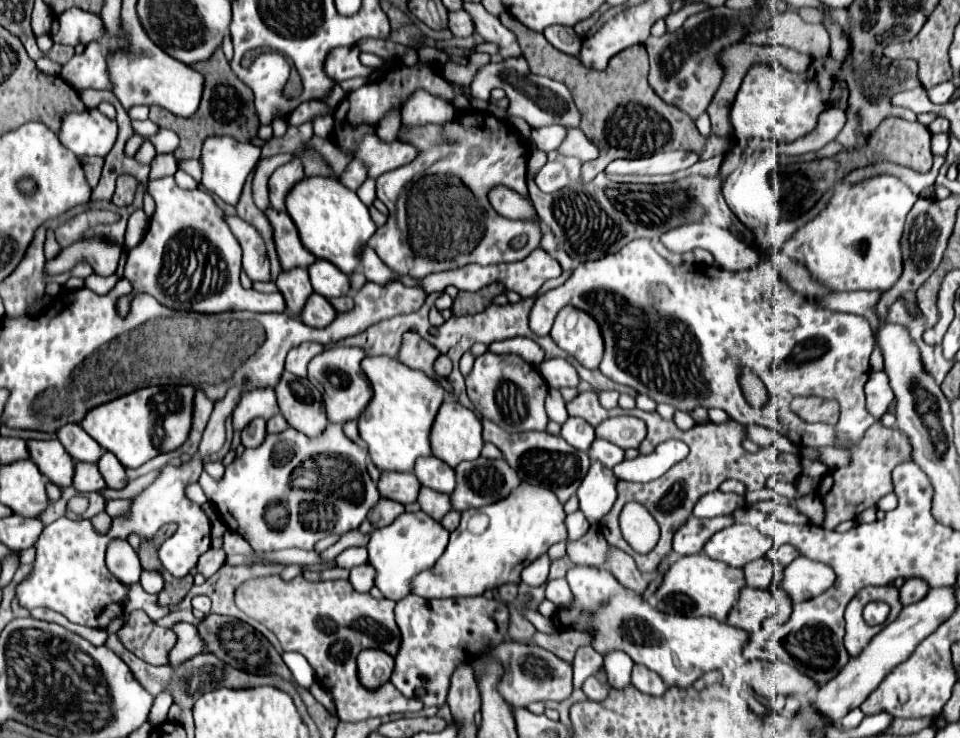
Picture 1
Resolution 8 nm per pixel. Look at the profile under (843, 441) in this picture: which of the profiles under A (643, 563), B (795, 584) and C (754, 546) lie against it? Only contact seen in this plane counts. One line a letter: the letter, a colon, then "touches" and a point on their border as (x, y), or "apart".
A: touches (737, 422)
B: apart
C: apart

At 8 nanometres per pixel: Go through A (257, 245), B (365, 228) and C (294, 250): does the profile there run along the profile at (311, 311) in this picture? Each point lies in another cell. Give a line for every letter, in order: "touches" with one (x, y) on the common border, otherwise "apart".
A: apart
B: apart
C: apart

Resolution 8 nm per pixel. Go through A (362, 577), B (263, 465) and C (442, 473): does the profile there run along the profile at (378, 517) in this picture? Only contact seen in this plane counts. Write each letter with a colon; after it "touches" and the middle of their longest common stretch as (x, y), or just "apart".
A: apart
B: touches (373, 508)
C: apart

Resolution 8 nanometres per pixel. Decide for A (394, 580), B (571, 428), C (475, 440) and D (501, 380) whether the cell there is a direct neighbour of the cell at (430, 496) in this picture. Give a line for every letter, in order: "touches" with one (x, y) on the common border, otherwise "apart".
A: touches (430, 516)
B: apart
C: apart
D: apart

